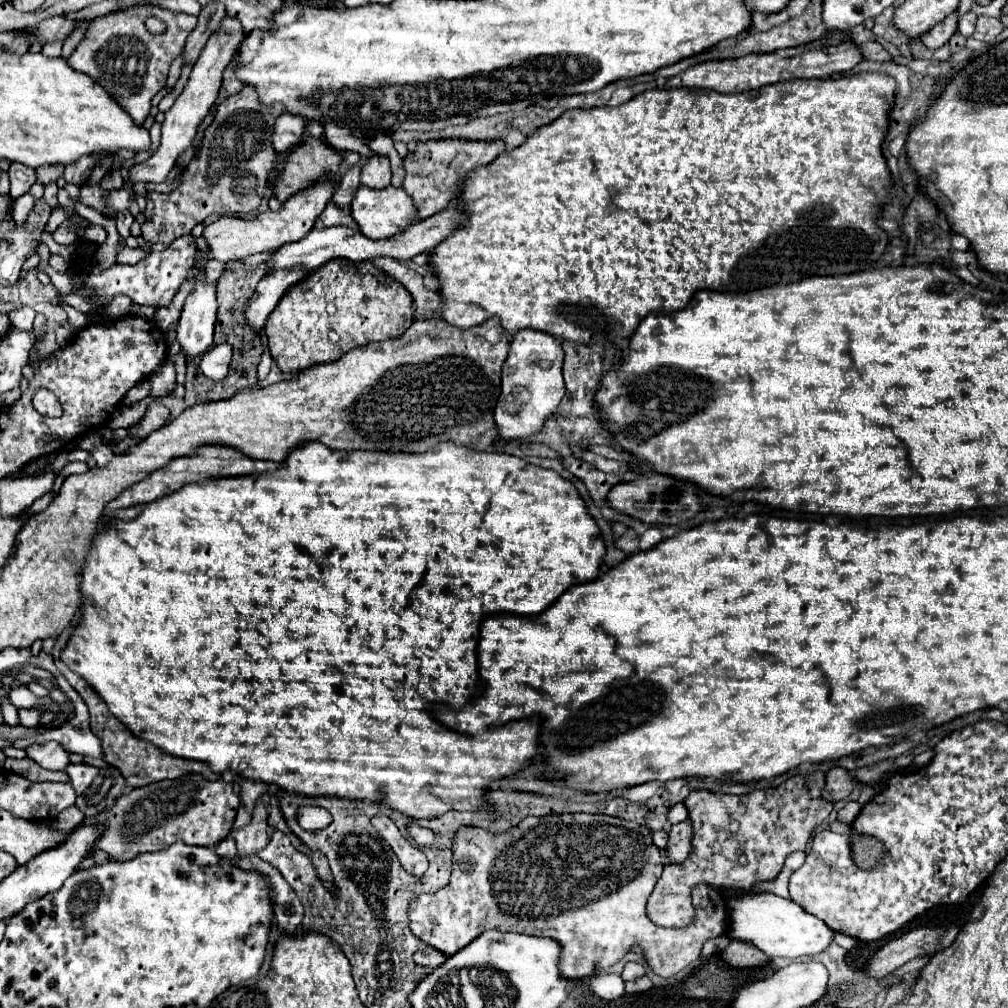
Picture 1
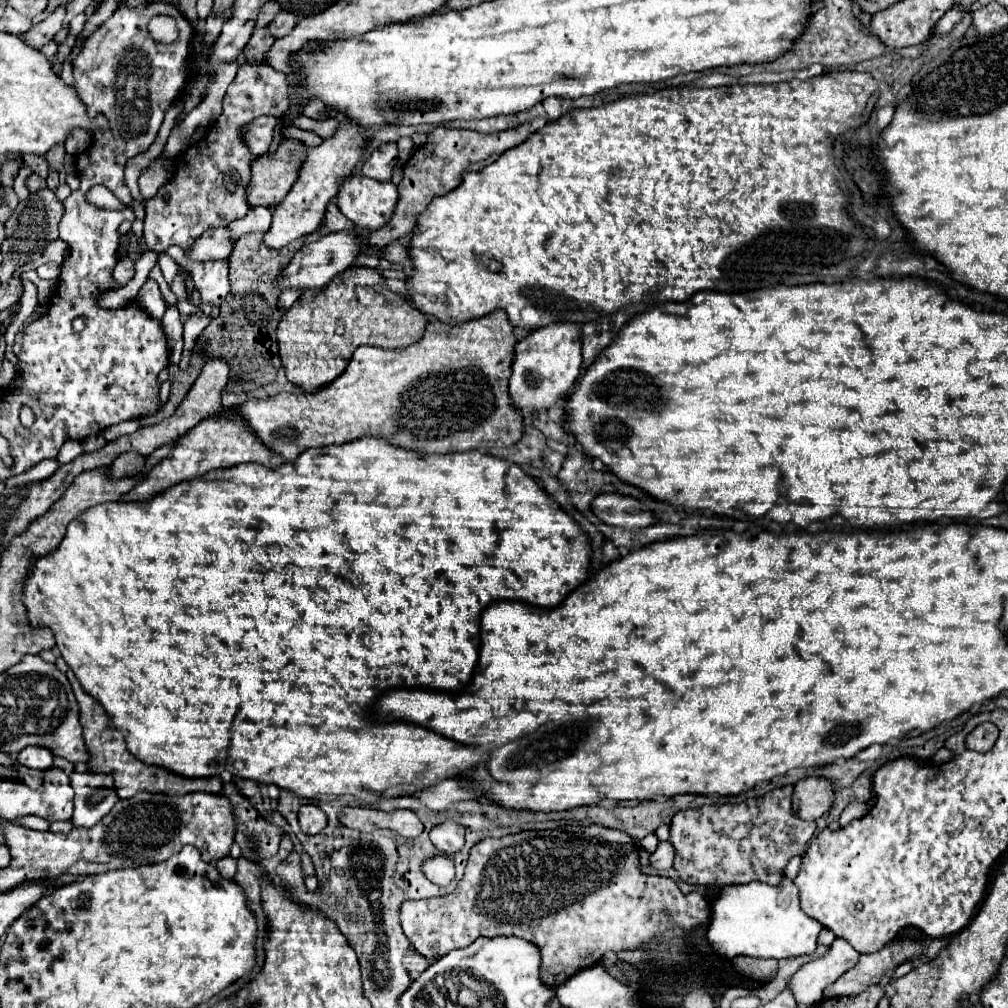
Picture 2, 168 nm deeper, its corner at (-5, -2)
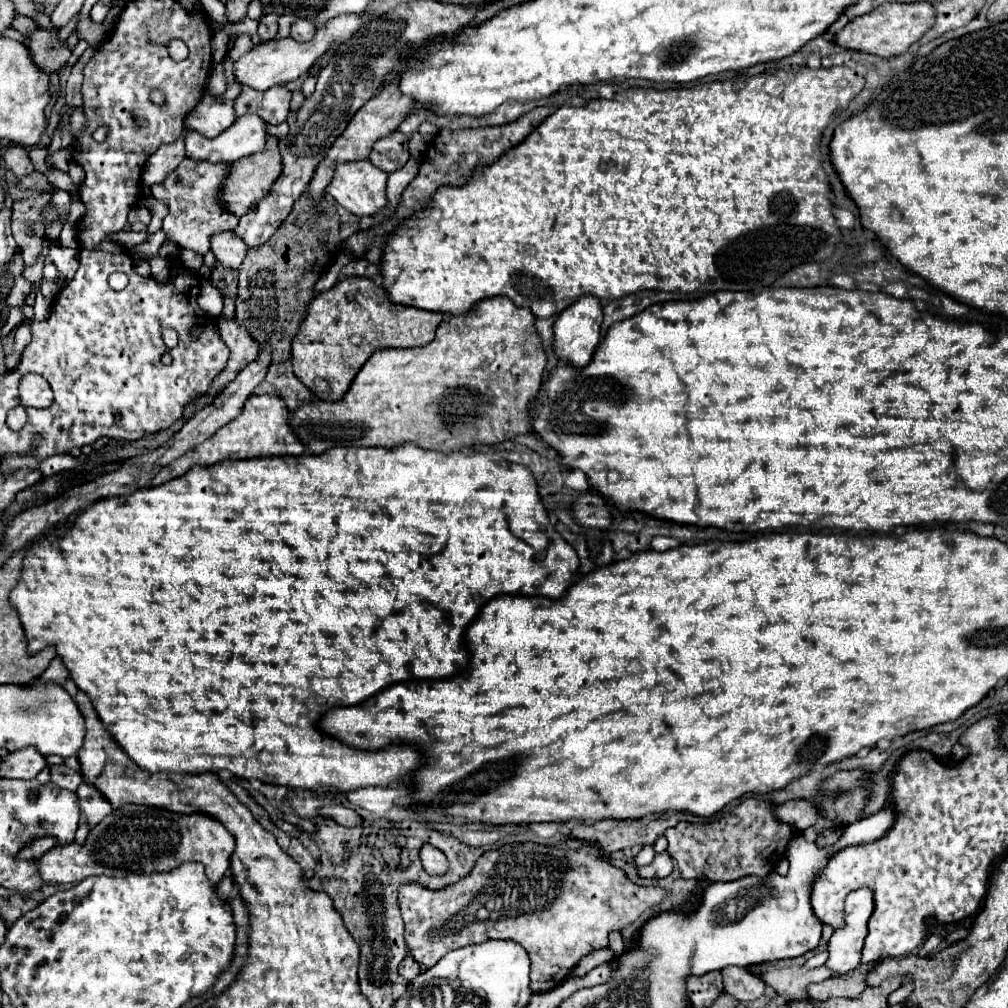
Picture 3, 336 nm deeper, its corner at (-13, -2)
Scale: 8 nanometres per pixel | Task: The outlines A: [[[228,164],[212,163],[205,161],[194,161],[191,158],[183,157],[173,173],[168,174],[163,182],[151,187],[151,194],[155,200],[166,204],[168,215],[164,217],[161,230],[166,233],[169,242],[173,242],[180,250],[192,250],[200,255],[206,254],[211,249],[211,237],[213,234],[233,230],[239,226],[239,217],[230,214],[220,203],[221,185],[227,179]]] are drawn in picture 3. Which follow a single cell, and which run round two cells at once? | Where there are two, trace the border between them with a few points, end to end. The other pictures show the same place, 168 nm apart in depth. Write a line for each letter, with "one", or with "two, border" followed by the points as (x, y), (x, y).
A: one

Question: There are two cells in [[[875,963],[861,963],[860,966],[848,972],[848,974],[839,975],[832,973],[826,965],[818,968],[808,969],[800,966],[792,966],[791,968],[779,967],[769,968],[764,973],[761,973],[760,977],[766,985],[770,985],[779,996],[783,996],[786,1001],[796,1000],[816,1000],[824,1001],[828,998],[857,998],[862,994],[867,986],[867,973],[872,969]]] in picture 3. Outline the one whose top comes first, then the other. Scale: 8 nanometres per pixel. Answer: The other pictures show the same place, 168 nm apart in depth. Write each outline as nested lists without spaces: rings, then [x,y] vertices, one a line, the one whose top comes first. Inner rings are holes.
[[[861,963],[860,966],[838,977],[825,980],[825,982],[812,983],[807,986],[807,999],[824,1001],[828,998],[857,998],[867,986],[867,973],[875,963]]]
[[[824,965],[813,970],[800,966],[792,966],[791,968],[771,967],[761,973],[760,977],[766,985],[770,985],[786,1001],[796,1001],[807,999],[806,989],[808,985],[825,982],[830,977],[835,978],[838,975],[837,973],[832,973]]]

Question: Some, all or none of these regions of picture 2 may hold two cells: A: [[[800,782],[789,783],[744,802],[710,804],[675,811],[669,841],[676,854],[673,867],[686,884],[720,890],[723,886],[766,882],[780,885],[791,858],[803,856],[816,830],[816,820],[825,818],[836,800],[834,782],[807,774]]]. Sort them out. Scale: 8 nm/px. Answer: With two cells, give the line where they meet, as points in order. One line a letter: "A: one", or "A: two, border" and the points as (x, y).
A: two, border (794, 783), (791, 795), (793, 811), (803, 819), (815, 821)

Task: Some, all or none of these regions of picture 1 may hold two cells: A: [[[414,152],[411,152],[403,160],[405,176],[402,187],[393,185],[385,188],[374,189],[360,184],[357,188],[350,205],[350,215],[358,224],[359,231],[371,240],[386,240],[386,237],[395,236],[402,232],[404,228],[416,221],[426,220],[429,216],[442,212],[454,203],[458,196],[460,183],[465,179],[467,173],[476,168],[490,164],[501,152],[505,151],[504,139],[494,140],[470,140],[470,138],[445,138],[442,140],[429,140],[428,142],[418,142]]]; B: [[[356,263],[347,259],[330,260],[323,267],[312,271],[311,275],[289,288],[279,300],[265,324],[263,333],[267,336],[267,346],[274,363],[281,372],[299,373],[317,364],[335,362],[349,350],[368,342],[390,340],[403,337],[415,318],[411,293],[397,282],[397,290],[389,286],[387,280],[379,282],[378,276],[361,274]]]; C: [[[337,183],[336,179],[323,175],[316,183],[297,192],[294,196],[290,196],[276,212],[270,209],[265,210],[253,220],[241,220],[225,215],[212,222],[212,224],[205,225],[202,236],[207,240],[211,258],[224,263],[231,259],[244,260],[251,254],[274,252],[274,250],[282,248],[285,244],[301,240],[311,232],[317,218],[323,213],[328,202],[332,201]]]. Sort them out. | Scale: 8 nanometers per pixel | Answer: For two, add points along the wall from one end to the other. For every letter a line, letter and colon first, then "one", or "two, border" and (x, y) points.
A: two, border (402, 186), (402, 189), (413, 204), (416, 220)
B: one
C: one

